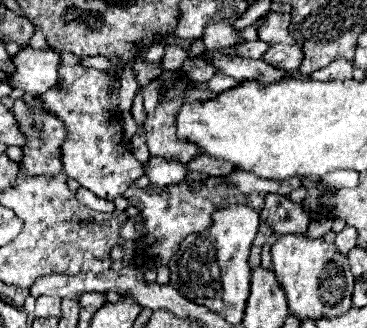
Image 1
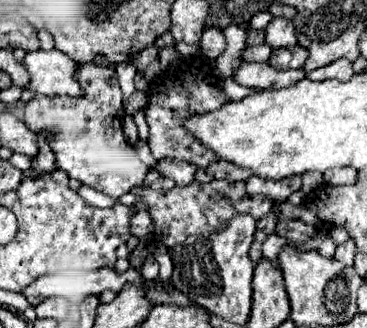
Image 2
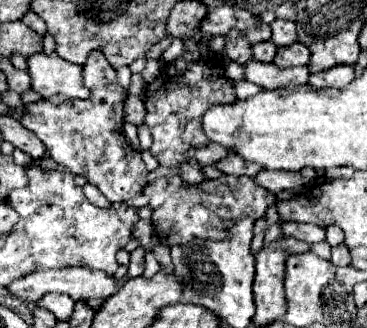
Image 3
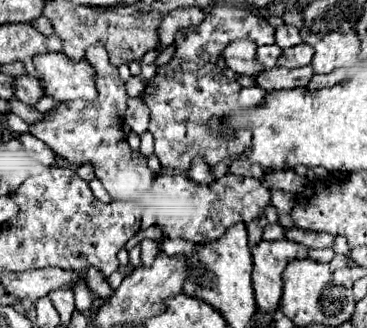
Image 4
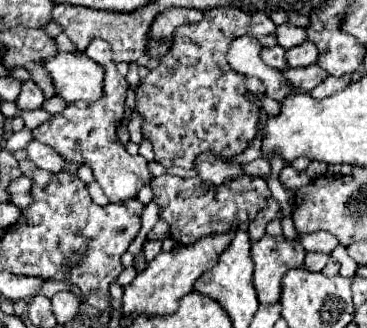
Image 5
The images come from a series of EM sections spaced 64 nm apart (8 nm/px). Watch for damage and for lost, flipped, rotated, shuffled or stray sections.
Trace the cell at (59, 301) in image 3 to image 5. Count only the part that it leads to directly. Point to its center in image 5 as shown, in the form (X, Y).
(66, 305)

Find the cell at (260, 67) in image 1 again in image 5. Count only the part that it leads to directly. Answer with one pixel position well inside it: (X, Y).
(308, 79)

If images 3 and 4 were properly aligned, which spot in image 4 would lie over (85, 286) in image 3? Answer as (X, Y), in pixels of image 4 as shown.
(85, 283)

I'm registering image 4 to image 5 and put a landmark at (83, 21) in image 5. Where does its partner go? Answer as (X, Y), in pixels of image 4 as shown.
(83, 20)

